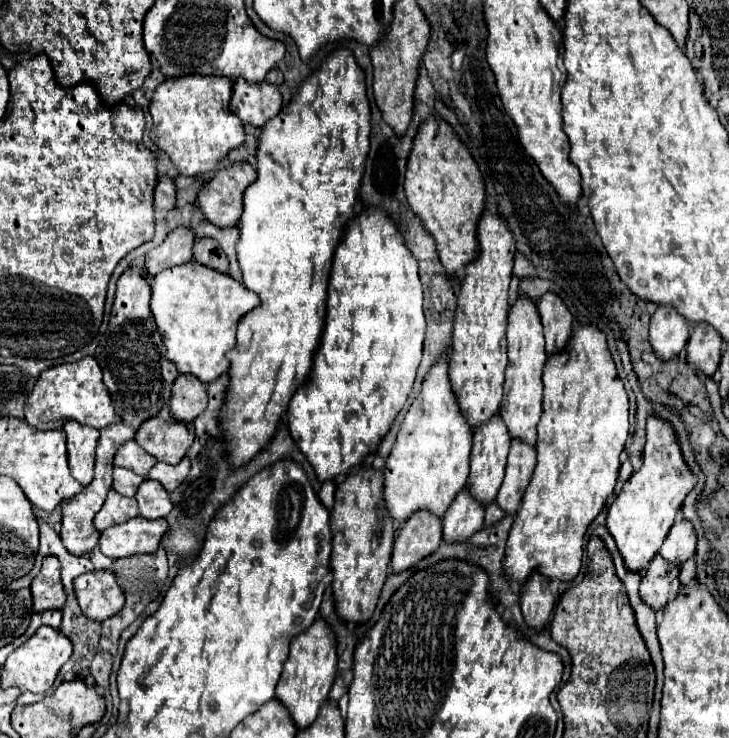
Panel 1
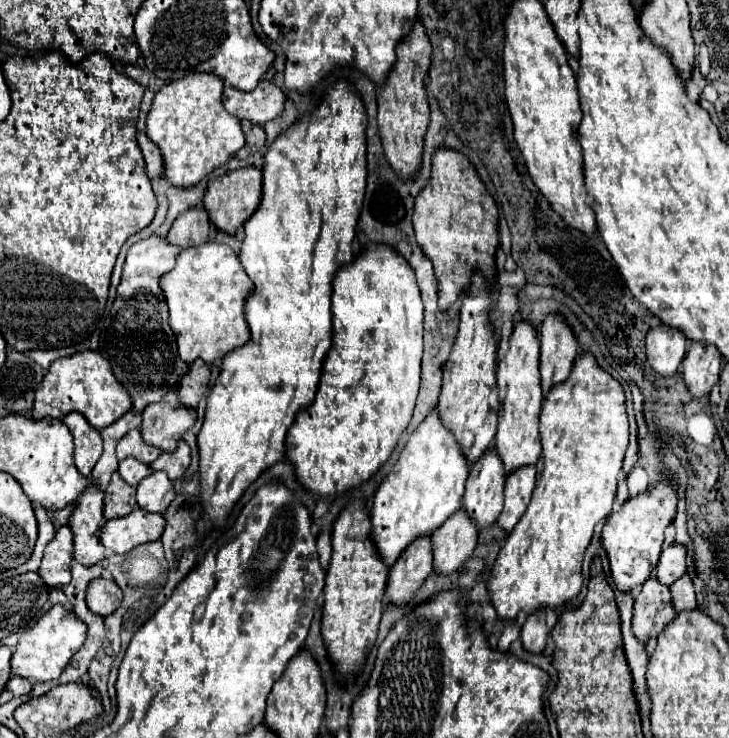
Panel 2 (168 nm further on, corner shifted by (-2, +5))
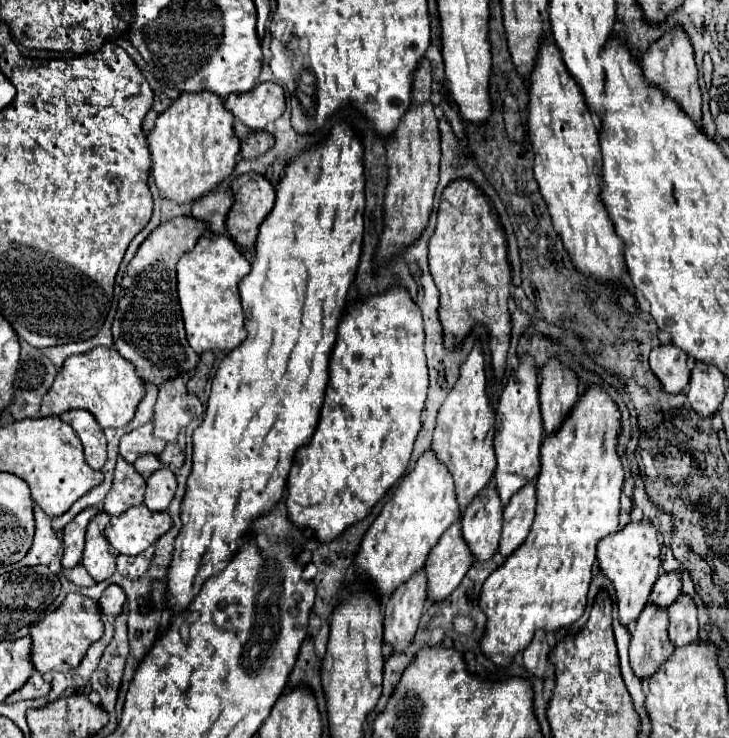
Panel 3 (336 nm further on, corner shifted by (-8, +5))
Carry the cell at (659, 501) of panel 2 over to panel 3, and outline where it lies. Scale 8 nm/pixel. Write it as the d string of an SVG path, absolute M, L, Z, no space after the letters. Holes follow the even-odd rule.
M643 521L629 523L619 533L601 539L601 545L597 547L597 563L601 573L611 581L615 589L615 603L621 625L631 627L645 609L649 591L653 589L653 583L659 577L659 567L661 567L659 555L661 555L661 543L657 539L657 529Z

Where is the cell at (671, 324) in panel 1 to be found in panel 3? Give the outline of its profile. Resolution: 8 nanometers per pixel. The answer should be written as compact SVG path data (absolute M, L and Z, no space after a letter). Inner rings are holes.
M659 345L649 355L651 371L661 381L665 393L677 395L685 391L689 383L689 365L687 365L687 353L679 347L671 345Z

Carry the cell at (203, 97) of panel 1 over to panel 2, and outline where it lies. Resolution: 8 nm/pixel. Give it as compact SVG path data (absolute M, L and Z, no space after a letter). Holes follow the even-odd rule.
M189 75L187 79L167 83L155 95L147 115L147 137L161 151L165 177L171 185L193 187L245 145L239 119L223 111L221 93L223 79L215 79L215 75Z

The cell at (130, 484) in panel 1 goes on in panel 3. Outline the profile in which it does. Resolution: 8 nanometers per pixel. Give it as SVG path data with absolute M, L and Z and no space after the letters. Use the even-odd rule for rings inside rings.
M149 453L141 455L133 465L135 465L135 469L137 469L137 471L141 471L141 475L143 475L145 479L147 479L151 473L155 473L157 469L165 467L165 465L163 465L155 455L149 455Z

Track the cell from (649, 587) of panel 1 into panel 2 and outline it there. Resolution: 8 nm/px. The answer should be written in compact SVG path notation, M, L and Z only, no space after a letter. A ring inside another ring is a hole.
M655 575L643 583L633 609L633 633L639 641L649 641L657 637L663 627L677 615L675 607L671 607L669 587L663 587Z

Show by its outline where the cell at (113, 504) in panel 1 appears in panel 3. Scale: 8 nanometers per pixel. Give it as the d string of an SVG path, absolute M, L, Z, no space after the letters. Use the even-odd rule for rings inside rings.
M121 455L117 457L113 485L109 495L105 497L103 511L109 515L121 515L133 505L141 505L145 495L145 479L135 471L131 463L127 463Z

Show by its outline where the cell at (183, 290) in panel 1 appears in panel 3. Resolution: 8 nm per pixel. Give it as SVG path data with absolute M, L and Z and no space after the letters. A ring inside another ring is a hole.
M207 233L199 237L193 251L177 263L177 289L189 345L197 351L231 351L247 337L243 327L243 309L239 299L239 281L249 275L251 265L229 239L229 235Z

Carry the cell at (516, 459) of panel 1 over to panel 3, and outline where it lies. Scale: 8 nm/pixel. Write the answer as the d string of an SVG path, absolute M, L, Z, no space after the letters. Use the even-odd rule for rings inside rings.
M527 483L511 497L511 503L503 511L503 533L499 553L509 557L527 537L535 517L535 483Z

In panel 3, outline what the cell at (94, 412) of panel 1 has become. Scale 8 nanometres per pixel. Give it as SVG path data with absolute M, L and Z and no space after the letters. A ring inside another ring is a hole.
M95 347L89 353L73 355L65 359L61 371L55 377L53 387L45 395L41 403L41 415L61 415L71 409L85 409L95 415L97 423L105 427L125 427L139 405L139 401L145 397L145 385L143 379L135 373L133 363L127 359L121 359L117 355L117 349L113 347Z

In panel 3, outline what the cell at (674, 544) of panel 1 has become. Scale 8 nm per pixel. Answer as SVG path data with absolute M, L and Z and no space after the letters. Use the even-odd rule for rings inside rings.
M677 573L675 575L661 575L657 579L657 583L653 585L649 603L659 607L659 609L667 609L677 599L677 595L681 595L679 575Z

